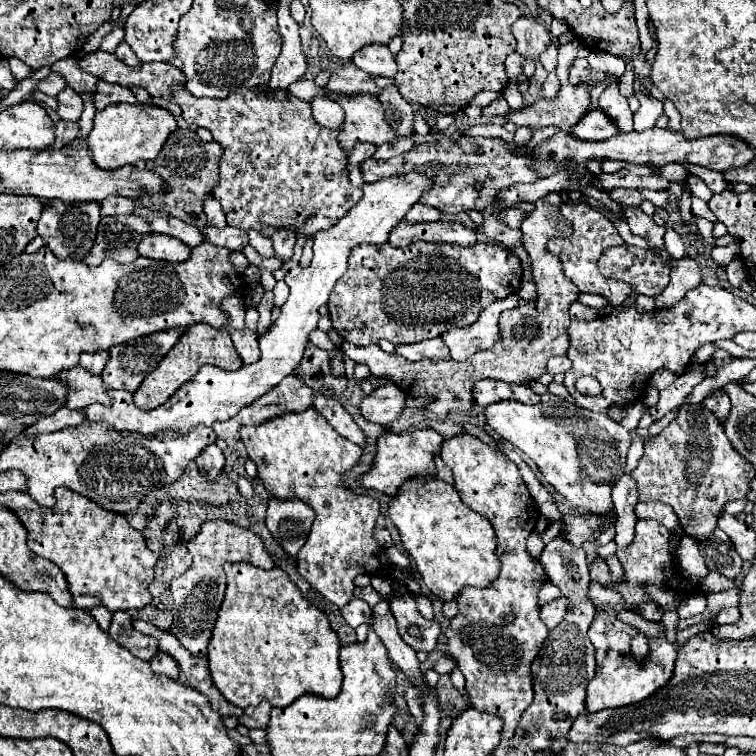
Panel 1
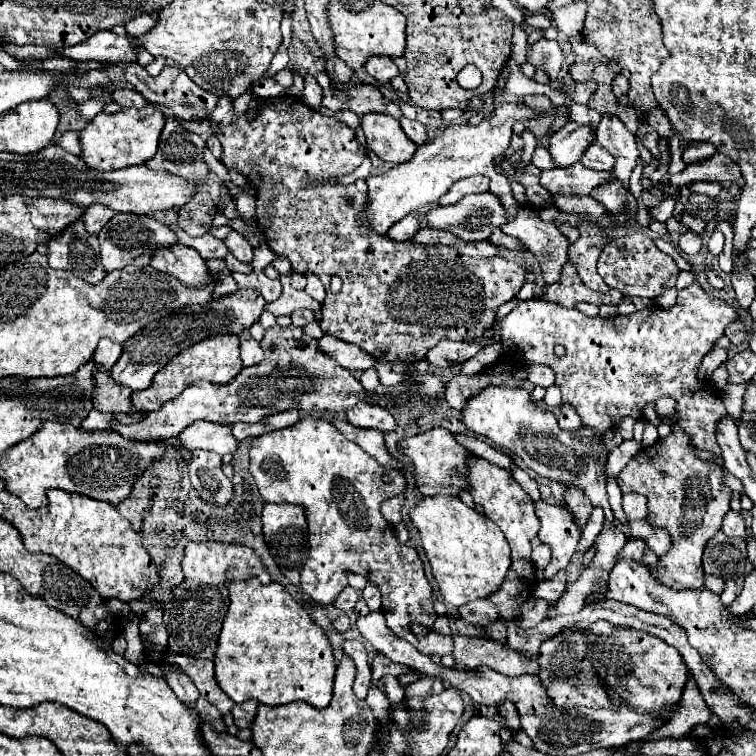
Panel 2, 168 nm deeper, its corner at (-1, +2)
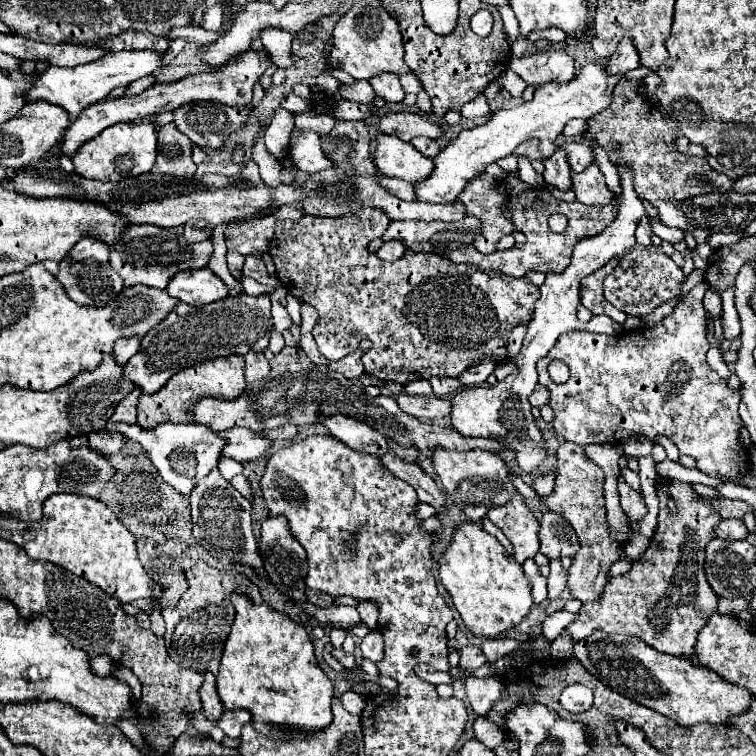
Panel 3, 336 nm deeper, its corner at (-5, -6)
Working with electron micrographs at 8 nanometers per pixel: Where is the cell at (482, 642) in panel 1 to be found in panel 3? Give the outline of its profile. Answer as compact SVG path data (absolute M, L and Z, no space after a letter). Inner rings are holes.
M515 495L511 503L503 507L493 507L487 517L511 541L515 549L513 557L517 563L535 557L535 553L539 551L539 523L535 521L521 495Z

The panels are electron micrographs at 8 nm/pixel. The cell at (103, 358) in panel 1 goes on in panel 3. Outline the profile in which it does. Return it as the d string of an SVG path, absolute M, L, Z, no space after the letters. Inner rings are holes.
M127 337L127 339L117 339L115 341L115 359L117 363L127 363L137 351L139 351L139 345L141 345L141 339L139 337Z

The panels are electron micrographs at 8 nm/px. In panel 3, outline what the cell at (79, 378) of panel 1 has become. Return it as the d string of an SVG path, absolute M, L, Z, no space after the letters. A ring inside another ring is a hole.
M135 389L133 393L129 393L115 409L111 421L117 421L117 423L135 423L137 421L137 399L139 399L141 391Z

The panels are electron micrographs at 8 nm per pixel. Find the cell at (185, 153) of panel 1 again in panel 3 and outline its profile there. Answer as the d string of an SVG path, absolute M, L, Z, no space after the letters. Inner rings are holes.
M167 123L157 131L157 161L151 171L157 169L161 175L175 177L193 177L197 165L191 159L193 143L185 139L185 135L175 127L175 123Z

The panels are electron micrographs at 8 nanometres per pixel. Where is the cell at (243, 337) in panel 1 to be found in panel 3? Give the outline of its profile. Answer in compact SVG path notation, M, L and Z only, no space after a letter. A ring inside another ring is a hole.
M249 351L245 355L245 379L247 383L255 383L261 381L269 375L269 363L263 357L263 353L253 353Z

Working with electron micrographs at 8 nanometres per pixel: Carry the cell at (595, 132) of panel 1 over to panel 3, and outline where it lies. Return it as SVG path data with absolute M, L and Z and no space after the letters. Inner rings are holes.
M557 149L553 157L545 159L545 171L543 171L543 179L547 185L557 187L559 191L569 191L571 187L571 169L569 163L565 159L565 151Z

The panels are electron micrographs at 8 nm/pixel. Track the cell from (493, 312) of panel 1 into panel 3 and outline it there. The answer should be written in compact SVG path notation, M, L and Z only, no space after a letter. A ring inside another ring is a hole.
M705 283L695 285L673 309L669 317L665 317L659 325L649 329L649 339L643 329L619 333L619 335L599 335L587 331L569 331L557 339L553 351L537 361L539 385L547 387L551 393L549 407L553 409L553 429L563 435L567 441L573 441L581 447L589 443L609 443L615 445L629 435L643 435L651 443L659 435L671 439L681 455L689 455L697 461L697 469L709 477L725 479L729 483L739 483L739 479L749 471L749 455L747 449L739 441L739 429L743 427L739 417L739 391L729 389L727 379L721 379L707 365L707 319L703 309L703 295L707 291ZM559 359L563 361L571 377L565 385L557 385L549 379L547 365Z

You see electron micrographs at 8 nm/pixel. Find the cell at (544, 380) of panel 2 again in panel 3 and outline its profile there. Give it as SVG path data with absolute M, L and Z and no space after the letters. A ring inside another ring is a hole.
M537 385L533 389L533 395L529 395L529 403L531 403L531 407L543 407L543 405L547 405L549 403L549 391L545 387Z

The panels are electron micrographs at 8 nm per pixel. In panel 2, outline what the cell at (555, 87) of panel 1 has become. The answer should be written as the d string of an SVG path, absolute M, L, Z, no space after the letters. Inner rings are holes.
M539 39L537 43L533 43L527 51L527 61L533 63L535 67L545 69L545 73L549 75L549 79L557 79L565 59L561 53L561 47L557 41L549 41L549 39Z

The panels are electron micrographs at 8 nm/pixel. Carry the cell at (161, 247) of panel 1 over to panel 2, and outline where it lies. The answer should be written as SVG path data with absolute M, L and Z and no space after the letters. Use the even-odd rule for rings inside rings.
M181 243L177 247L157 249L157 253L151 259L151 265L157 271L165 271L165 273L177 277L181 283L185 283L189 287L203 287L205 283L211 281L205 259L197 251L193 251Z

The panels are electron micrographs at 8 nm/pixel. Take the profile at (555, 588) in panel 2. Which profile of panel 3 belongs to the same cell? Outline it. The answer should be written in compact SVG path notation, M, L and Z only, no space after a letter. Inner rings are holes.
M551 561L549 567L551 567L551 573L547 577L547 591L549 591L547 597L557 599L567 585L567 571L561 567L561 561Z

